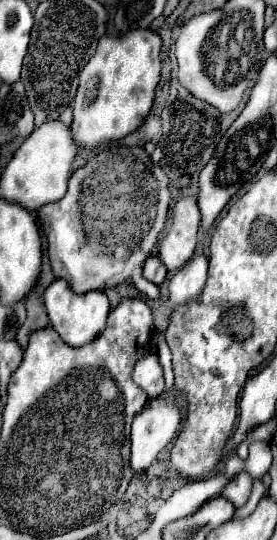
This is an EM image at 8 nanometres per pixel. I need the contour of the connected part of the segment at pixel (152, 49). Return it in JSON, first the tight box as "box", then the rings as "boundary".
{"box":[73,30,161,156],"boundary":[[[133,30],[125,36],[101,38],[97,52],[81,70],[79,90],[73,102],[73,140],[79,146],[79,156],[87,150],[121,140],[135,132],[147,118],[155,98],[155,86],[161,78],[161,38],[159,34],[145,30]]]}

